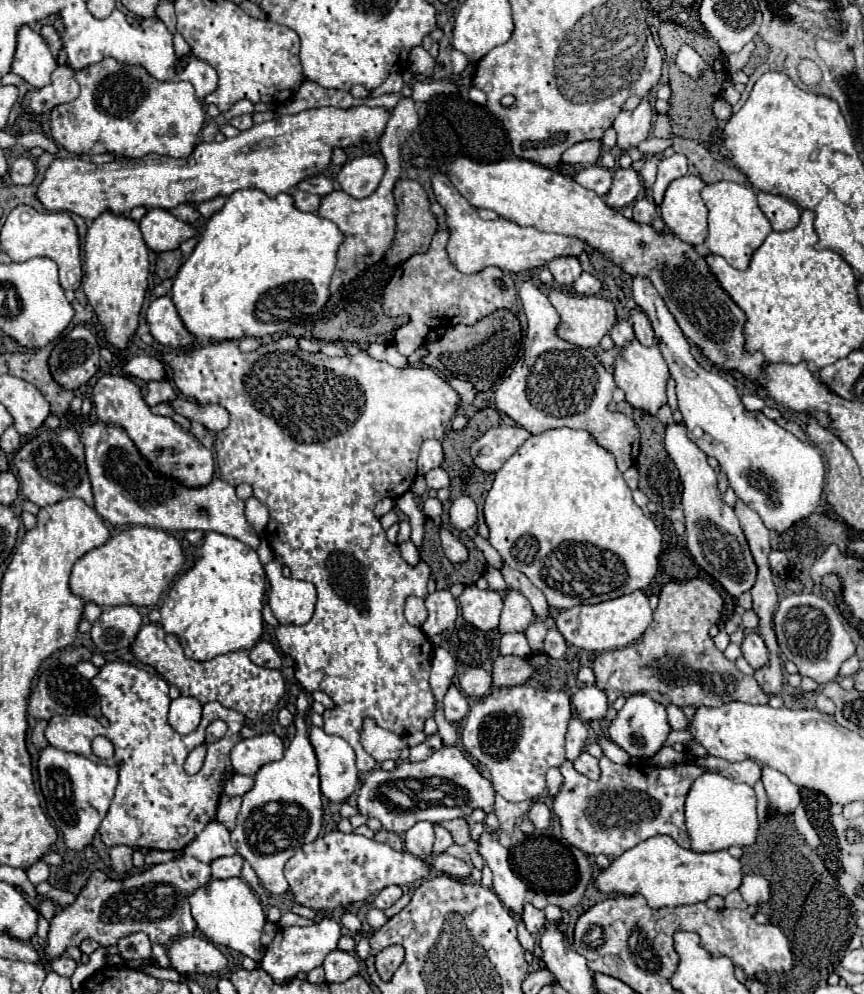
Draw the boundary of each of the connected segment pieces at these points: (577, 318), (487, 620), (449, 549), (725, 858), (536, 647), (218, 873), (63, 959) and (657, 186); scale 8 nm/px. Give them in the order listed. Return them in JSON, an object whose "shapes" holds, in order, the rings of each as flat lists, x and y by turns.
{"shapes":[[[558,288,550,290,548,294,552,306,560,314,560,326,558,326,558,336,570,344,576,344,580,348,594,348,600,344,602,336,608,334,608,330,616,324,616,310,614,304,598,298,598,296,576,296,576,294,566,294]],[[466,586,458,598,462,616,466,622,480,630,494,630,500,622,502,596,494,590,478,590,476,586]],[[440,530,440,540,442,540,444,554,450,562,464,562,468,558,466,548,448,530]],[[654,836,638,846,626,850,622,856,604,868,596,878,594,886,602,894,642,894,650,908,662,906,682,906,706,902,712,896,726,896,736,890,742,882,742,866,726,850,698,854,680,848,670,836]],[[542,620,532,622,532,626,528,626,528,630,526,630,528,644,530,644,530,648,532,648,534,652,542,652,544,636,546,636,546,624,544,624]],[[240,854,216,858,216,860,210,862,212,878,232,878,232,876,240,876,242,864,244,864,244,858]],[[60,956,60,958,56,958,56,960,52,960,52,970,54,972,58,972,58,974,62,974,62,976,72,976,74,974,74,970,76,970,76,962,70,958,70,956]],[[672,154,670,158,662,158,658,164,658,178,652,186,654,202,660,204,668,184,680,176,686,176,686,174,688,174,688,158,684,154]]]}

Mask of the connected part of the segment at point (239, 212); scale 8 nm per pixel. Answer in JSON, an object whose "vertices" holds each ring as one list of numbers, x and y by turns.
{"vertices":[[246,188,246,190,238,190,232,196,228,196,226,204,222,206,222,210,218,210,208,222,206,228,196,244,196,248,192,250,192,254,188,256,188,260,180,266,176,278,174,278,174,286,172,286,172,302,186,326,186,330,200,340,240,340,246,336,252,338,264,338,264,336,272,336,272,334,280,334,286,332,290,326,298,324,300,320,304,320,310,314,316,314,326,302,328,302,328,284,330,284,330,276,334,272,336,266,336,250,340,246,340,242,344,240,344,236,340,234,338,226,330,220,324,220,316,214,310,212,300,212,294,208,292,204,292,196,290,194,278,194,276,198,266,196,262,190,258,188]]}

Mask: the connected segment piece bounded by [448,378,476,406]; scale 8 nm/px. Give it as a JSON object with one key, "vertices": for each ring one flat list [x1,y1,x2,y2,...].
{"vertices":[[452,378,448,380,448,384,460,394,460,406,470,406,474,396,476,396,476,390,470,382,464,382,464,380,458,380,458,378]]}

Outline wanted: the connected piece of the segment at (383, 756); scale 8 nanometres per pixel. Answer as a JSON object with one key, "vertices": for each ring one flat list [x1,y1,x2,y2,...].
{"vertices":[[372,720,364,722,364,730,362,730,362,746,364,750,376,760,376,762,384,762,388,758,398,760,400,750,406,748,406,736,394,734,390,730,384,730,380,726,376,726]]}

